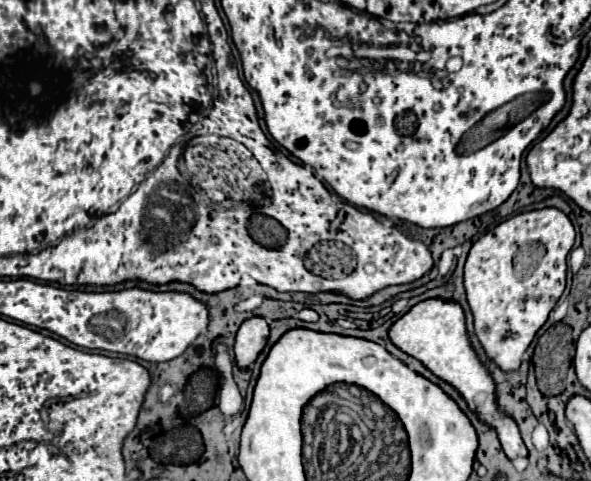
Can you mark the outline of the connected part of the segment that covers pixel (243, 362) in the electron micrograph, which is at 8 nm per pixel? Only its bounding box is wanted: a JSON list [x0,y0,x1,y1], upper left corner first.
[234,317,270,369]

